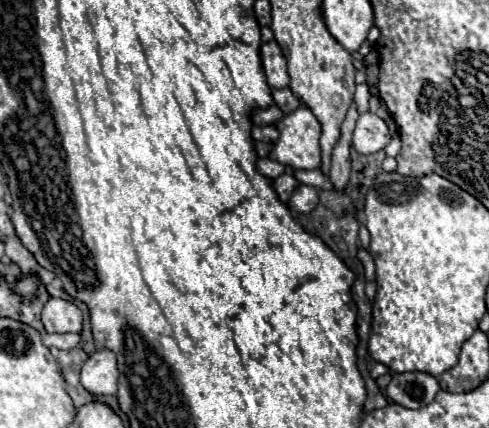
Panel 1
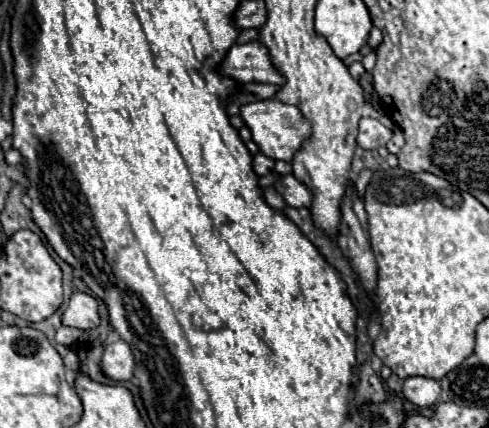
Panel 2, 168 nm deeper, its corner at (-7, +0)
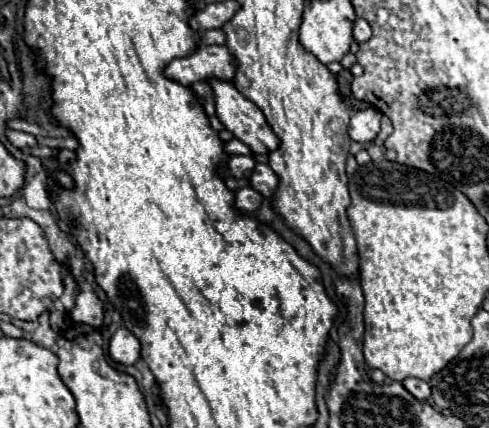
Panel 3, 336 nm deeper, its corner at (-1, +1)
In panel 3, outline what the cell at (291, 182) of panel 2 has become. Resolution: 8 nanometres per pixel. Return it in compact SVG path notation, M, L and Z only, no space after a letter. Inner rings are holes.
M257 163L257 167L253 169L253 175L251 175L251 187L257 189L263 197L271 199L277 191L277 185L279 185L279 177L275 175L275 171L269 165Z

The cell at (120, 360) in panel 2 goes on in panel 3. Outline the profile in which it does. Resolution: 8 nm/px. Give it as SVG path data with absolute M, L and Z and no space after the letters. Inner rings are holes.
M117 329L109 341L109 355L119 365L133 365L139 359L139 349L139 341L127 329Z

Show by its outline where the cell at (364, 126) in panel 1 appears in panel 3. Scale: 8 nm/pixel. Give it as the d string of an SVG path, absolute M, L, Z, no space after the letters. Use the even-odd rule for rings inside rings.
M373 107L365 111L357 111L355 115L351 115L349 137L357 143L371 143L379 133L379 119L381 119L381 113Z

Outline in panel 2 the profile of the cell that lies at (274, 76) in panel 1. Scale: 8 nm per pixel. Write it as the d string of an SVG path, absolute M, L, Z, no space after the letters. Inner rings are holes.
M259 42L233 44L219 64L219 72L235 82L263 82L263 84L283 84L283 76L275 70L269 60L267 48Z

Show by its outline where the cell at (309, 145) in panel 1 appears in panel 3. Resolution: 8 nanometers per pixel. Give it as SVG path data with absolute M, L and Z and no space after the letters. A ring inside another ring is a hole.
M209 79L215 93L217 117L221 123L249 149L257 153L271 153L279 149L281 141L265 121L265 115L257 105L245 99L233 83L225 83L219 79Z

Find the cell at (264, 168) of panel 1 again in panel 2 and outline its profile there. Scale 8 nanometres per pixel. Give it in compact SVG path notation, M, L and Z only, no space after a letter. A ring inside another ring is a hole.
M255 154L253 156L253 172L257 176L267 176L273 172L273 166L275 166L275 160L263 156L263 154Z

